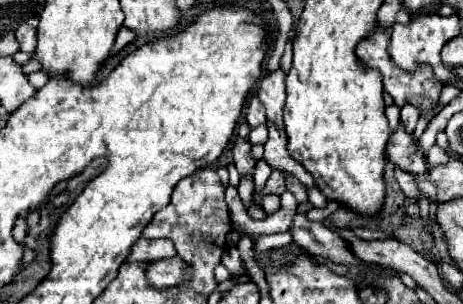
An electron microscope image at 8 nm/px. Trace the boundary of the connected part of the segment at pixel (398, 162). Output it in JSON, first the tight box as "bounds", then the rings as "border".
{"bounds":[388,123,428,175],"border":[[[400,123],[398,129],[390,135],[388,141],[388,159],[402,171],[420,175],[428,173],[428,163],[424,153],[418,149],[418,141],[412,133],[406,133],[404,125]]]}

